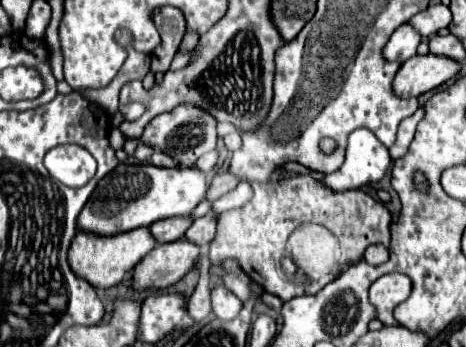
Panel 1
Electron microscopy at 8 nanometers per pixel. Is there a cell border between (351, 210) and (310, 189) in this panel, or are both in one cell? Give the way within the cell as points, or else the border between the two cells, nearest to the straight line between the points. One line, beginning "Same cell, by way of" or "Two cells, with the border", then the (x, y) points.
Same cell, by way of (329, 202)

